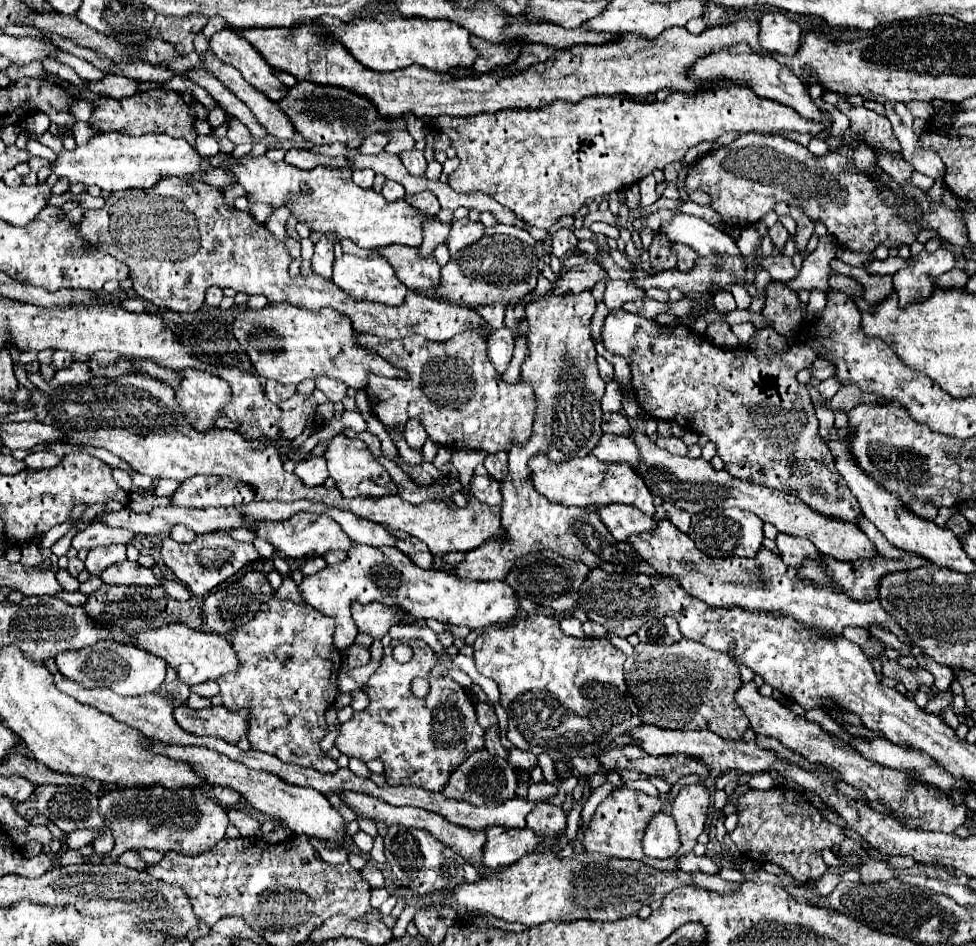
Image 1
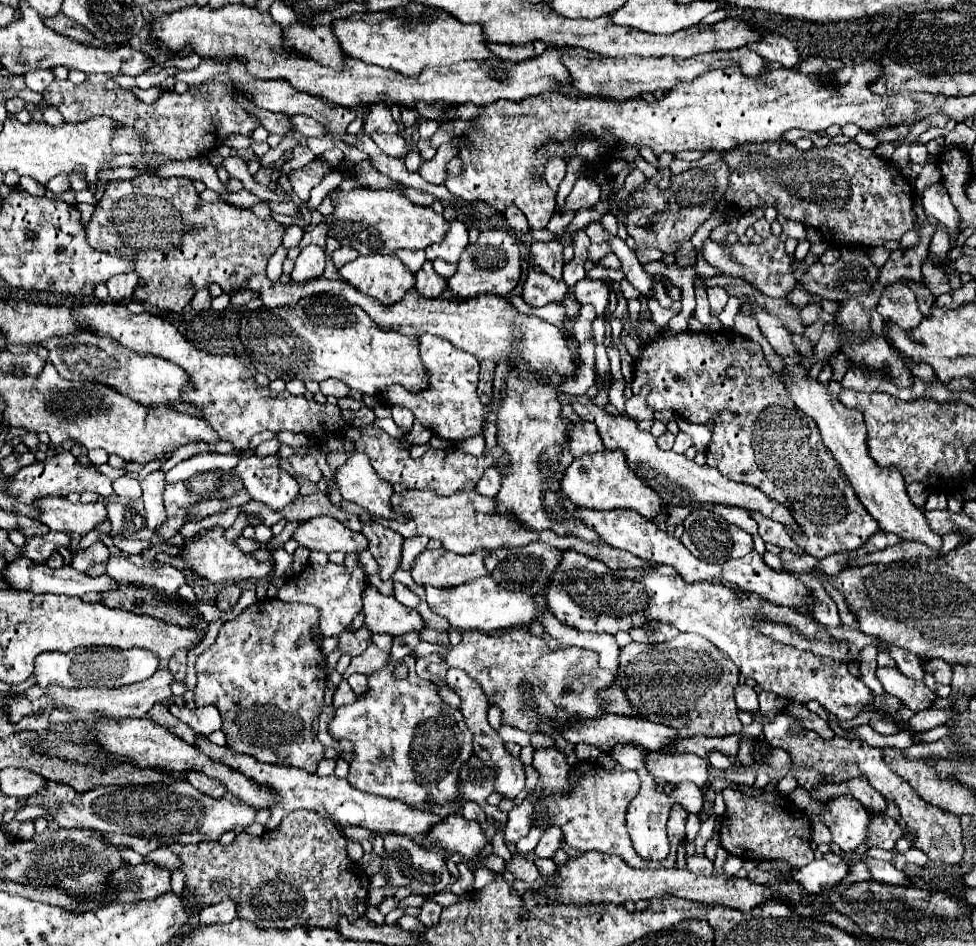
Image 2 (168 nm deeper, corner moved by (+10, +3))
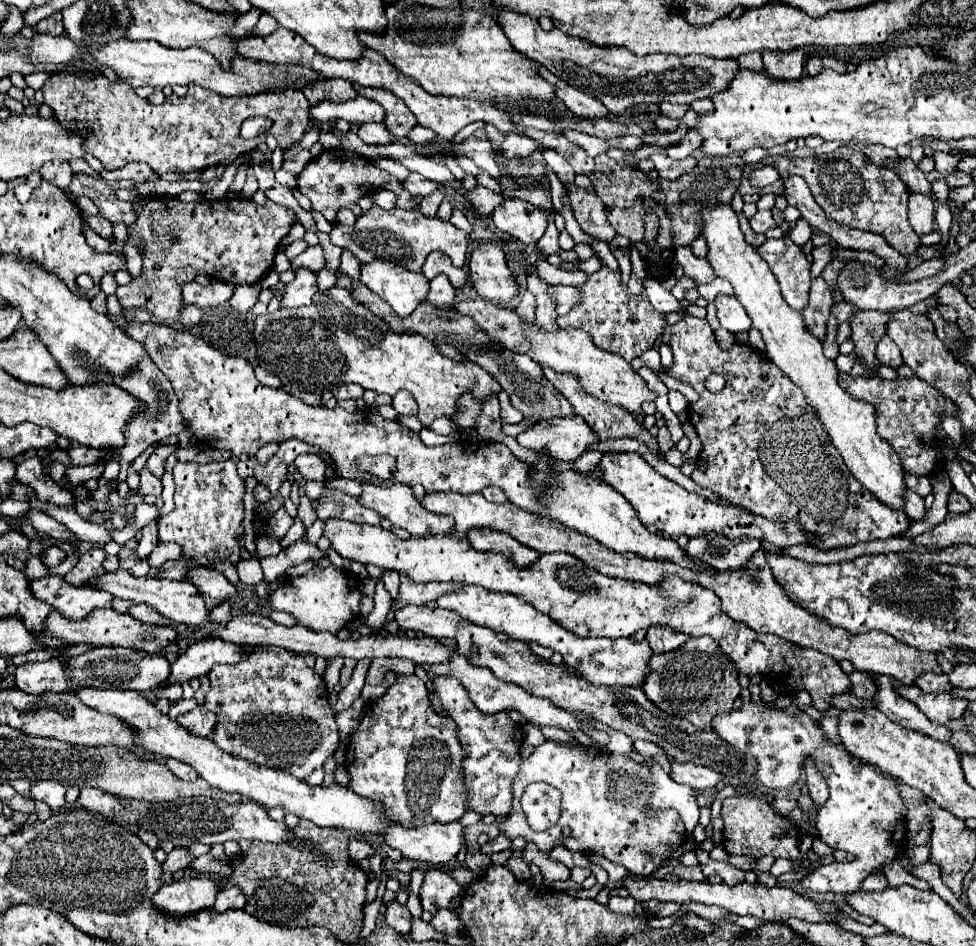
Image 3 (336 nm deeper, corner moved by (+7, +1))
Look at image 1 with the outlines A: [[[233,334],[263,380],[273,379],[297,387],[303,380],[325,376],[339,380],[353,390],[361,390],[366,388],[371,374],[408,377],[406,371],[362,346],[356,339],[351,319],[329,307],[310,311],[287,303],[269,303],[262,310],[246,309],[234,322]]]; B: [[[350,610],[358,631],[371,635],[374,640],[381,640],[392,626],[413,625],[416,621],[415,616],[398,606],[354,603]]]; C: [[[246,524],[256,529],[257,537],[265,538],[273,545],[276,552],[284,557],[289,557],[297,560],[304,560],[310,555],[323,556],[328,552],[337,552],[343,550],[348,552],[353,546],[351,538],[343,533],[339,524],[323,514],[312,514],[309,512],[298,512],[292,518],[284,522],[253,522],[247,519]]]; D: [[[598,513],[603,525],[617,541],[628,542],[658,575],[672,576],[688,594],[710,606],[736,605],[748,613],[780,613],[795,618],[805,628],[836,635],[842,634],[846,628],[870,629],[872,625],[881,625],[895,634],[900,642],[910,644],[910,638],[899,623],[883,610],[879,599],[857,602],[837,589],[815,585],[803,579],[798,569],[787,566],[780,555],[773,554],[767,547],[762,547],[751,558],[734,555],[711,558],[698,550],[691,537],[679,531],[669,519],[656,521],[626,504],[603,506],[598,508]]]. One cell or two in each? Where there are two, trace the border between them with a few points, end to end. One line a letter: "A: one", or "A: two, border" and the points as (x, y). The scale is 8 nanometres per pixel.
A: one
B: one
C: one
D: two, border (656, 521), (653, 529), (635, 533), (628, 541)

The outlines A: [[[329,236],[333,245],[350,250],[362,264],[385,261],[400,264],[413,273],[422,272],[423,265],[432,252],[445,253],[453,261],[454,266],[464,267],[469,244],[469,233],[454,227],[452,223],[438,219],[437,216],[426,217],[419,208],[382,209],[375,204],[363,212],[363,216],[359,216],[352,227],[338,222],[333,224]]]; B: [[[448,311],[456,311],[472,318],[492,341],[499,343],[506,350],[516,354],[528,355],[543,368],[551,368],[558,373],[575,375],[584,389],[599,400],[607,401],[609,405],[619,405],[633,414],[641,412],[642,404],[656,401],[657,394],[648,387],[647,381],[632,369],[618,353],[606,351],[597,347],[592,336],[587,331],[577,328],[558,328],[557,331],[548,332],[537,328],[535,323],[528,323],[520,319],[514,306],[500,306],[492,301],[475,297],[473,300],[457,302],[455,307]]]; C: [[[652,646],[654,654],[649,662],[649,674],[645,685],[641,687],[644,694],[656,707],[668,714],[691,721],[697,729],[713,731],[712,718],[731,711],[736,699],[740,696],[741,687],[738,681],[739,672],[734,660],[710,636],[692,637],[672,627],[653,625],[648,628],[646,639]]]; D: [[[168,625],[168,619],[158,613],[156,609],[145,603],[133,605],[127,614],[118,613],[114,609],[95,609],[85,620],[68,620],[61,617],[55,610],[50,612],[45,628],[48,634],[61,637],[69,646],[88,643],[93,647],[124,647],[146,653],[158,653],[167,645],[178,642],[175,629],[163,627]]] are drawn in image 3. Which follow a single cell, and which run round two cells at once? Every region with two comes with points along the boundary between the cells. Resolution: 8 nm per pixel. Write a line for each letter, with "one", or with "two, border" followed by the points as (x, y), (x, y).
A: one
B: one
C: two, border (690, 639), (673, 650), (654, 654)
D: two, border (127, 614), (129, 613), (145, 623), (157, 624), (159, 626)

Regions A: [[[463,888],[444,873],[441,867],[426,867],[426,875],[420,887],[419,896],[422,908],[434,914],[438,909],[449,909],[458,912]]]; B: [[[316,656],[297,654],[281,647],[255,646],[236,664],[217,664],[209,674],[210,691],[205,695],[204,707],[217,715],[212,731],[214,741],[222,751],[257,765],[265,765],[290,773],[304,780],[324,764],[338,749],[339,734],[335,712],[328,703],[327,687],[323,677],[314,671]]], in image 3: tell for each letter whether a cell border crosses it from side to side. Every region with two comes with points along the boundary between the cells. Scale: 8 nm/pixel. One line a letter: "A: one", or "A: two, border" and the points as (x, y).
A: one
B: one

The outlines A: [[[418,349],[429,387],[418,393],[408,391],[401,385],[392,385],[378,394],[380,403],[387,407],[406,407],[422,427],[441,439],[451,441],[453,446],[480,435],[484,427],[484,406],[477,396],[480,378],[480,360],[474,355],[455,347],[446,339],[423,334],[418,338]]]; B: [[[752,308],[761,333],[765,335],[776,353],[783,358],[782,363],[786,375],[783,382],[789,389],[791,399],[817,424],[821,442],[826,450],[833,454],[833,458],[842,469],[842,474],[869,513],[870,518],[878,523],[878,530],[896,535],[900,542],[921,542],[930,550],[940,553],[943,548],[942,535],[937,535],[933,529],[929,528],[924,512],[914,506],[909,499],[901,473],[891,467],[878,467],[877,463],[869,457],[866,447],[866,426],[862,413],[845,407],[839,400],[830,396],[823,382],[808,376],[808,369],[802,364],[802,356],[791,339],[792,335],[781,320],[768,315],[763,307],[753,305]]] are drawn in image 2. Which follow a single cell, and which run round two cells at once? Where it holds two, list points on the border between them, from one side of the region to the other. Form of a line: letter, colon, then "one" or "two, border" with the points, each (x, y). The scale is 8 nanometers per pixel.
A: one
B: one

